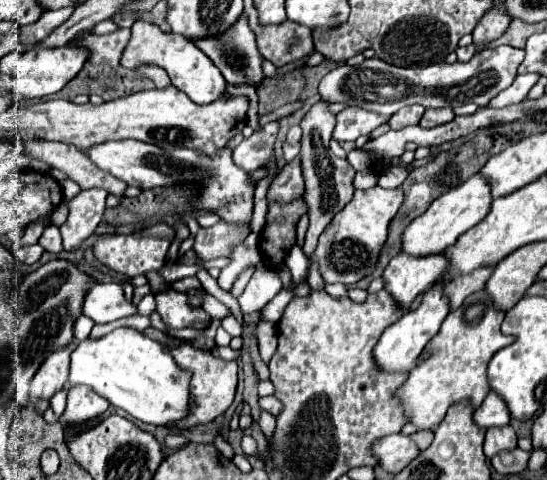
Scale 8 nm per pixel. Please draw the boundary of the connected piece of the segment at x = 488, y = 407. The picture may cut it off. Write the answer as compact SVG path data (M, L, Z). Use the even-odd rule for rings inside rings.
M489 393L481 407L475 409L473 421L481 429L493 429L493 427L505 427L509 425L511 417L507 413L507 405L503 399L499 399L497 393Z

